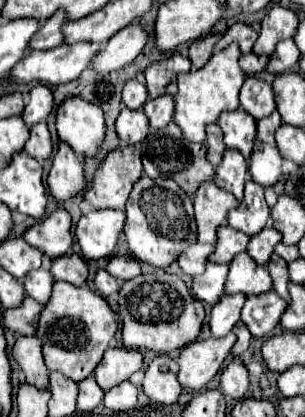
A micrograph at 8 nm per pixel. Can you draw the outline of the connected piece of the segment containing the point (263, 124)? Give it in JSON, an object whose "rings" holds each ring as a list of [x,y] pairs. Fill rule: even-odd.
{"rings":[[[275,110],[275,112],[269,114],[267,118],[257,120],[257,138],[261,138],[263,142],[269,142],[269,144],[275,146],[273,134],[275,134],[277,126],[281,126],[281,118],[279,118],[279,114],[277,114],[277,110]]]}

